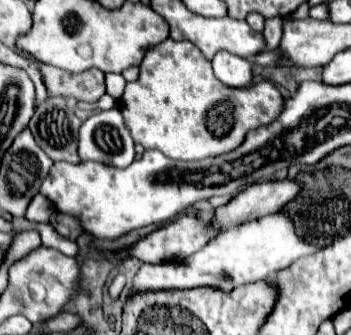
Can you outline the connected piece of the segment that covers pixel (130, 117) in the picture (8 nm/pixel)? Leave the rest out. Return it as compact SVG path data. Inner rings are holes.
M164 40L154 48L148 48L140 64L140 78L134 84L126 84L120 98L120 112L132 132L134 142L146 150L160 150L172 160L204 160L210 156L226 154L242 144L250 130L272 124L282 112L284 96L270 80L260 80L246 88L226 88L212 72L212 64L190 42Z

